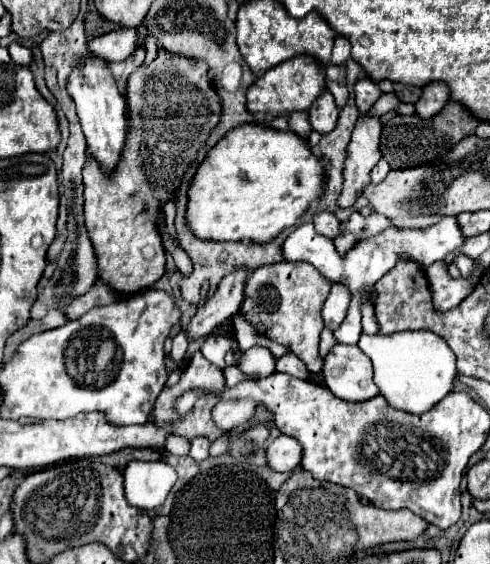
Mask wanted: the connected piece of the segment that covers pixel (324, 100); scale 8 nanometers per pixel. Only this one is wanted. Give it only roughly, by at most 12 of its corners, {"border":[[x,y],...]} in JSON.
{"border":[[324,91],[308,109],[312,129],[326,135],[338,123],[332,93]]}

